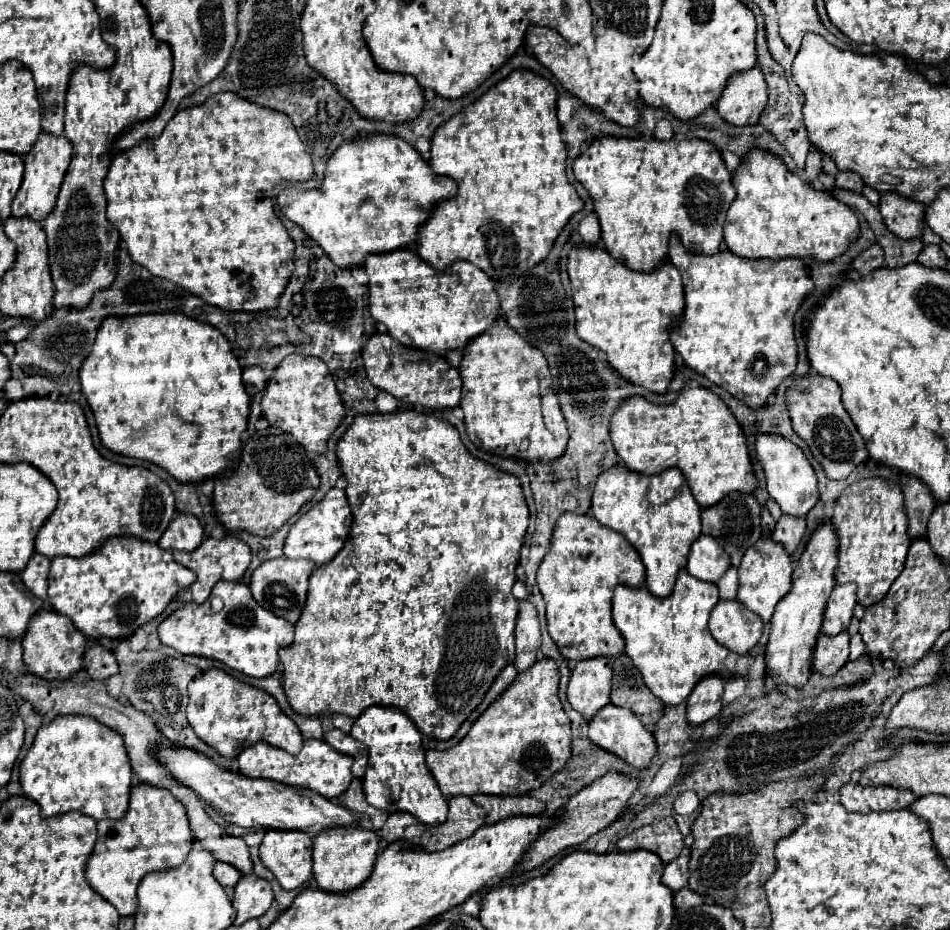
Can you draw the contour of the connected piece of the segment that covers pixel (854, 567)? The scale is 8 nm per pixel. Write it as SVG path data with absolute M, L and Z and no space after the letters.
M865 478L855 482L837 498L831 520L839 538L839 564L835 568L837 584L855 582L857 602L865 608L877 604L901 574L911 544L907 536L907 514L901 488L883 478Z

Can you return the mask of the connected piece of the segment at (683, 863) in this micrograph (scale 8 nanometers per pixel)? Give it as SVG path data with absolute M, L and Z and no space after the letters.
M681 854L679 858L675 858L673 862L669 862L665 866L665 872L663 872L663 884L669 886L671 890L681 890L687 886L687 880L689 880L689 856Z

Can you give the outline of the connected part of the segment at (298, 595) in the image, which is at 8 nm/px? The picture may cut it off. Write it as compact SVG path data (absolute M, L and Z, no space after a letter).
M289 558L267 560L253 572L253 578L249 584L251 594L257 600L257 604L271 610L275 616L281 616L281 618L289 620L291 624L295 624L305 608L307 580L315 568L317 568L317 564L311 560L289 560Z

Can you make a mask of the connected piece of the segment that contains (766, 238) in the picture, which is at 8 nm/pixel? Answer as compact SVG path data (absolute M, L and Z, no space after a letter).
M751 150L747 160L743 160L741 168L735 172L733 186L737 190L737 198L727 212L725 244L733 254L741 258L781 260L791 256L791 258L815 258L819 262L831 262L837 256L845 254L849 246L859 238L857 216L847 204L839 202L829 192L815 190L811 184L803 182L797 174L791 174L787 166L773 154L767 154L763 150Z

